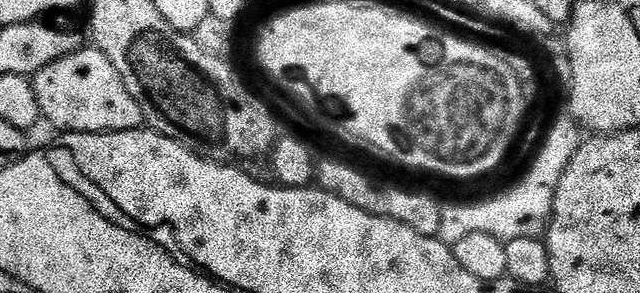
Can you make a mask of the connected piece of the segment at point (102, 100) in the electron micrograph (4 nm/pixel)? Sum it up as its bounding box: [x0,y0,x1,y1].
[33,48,144,134]

